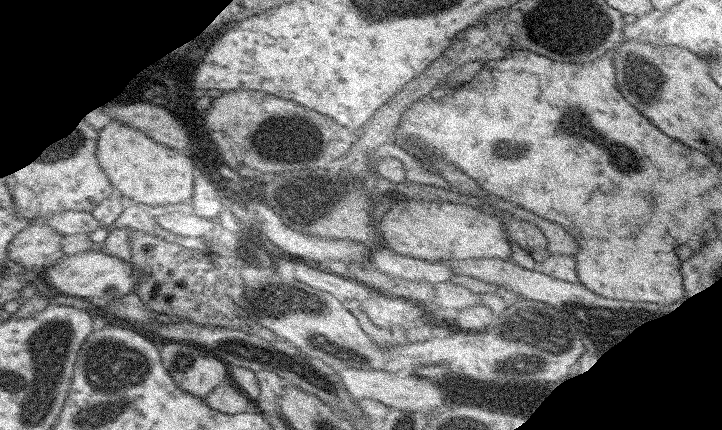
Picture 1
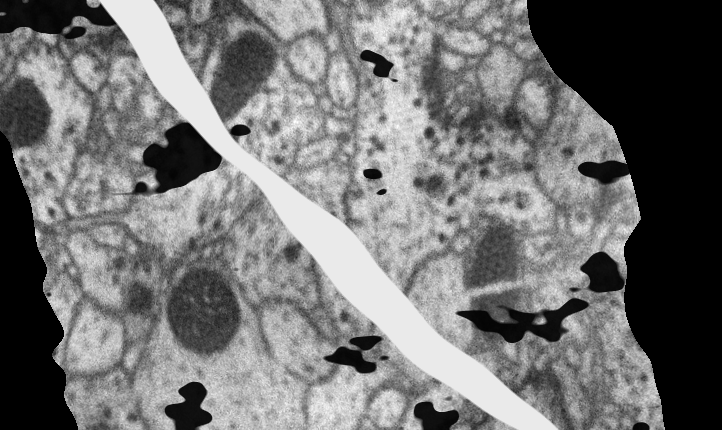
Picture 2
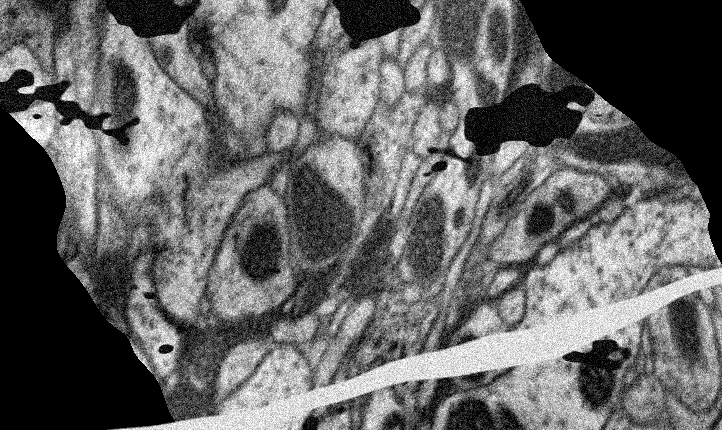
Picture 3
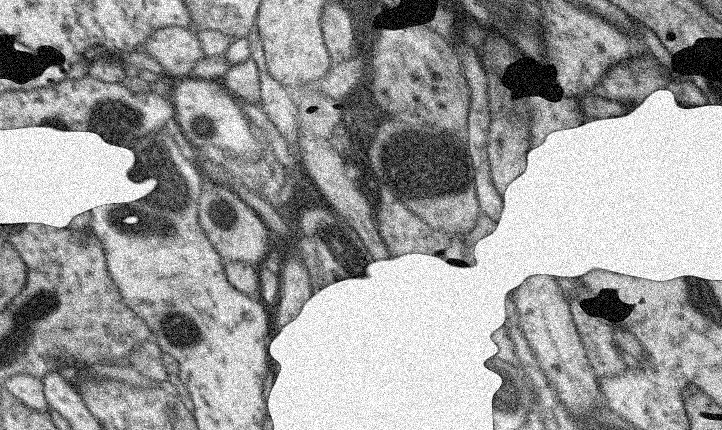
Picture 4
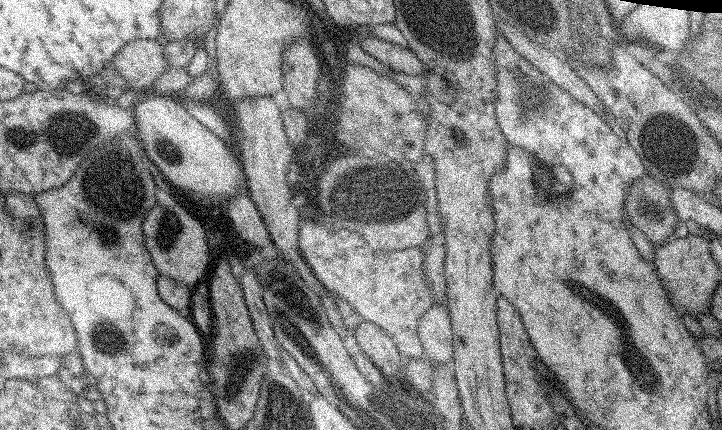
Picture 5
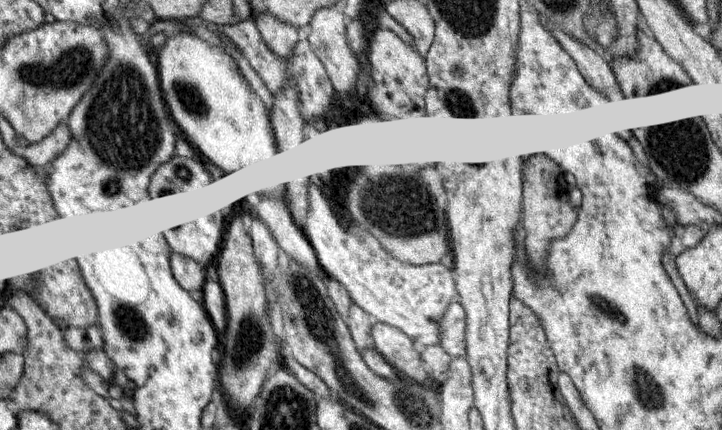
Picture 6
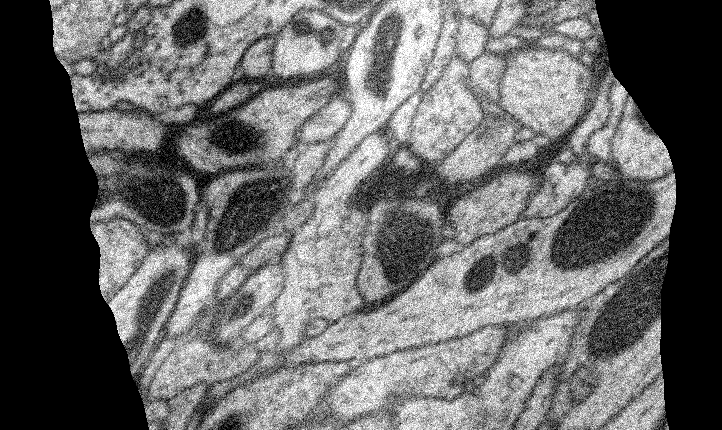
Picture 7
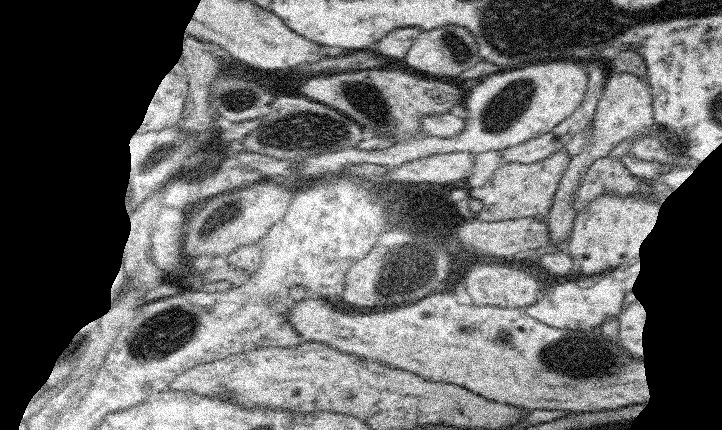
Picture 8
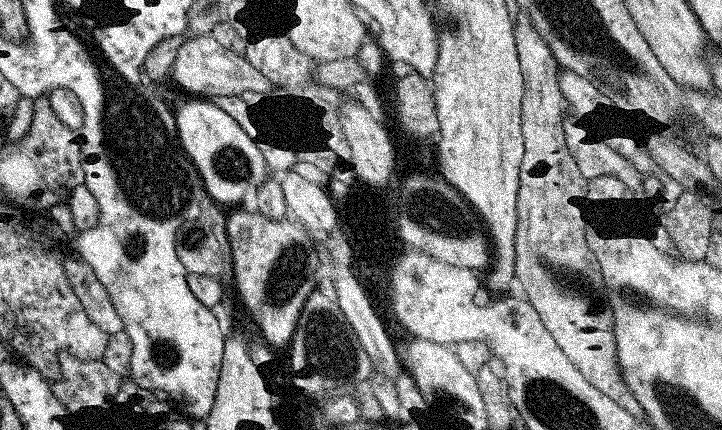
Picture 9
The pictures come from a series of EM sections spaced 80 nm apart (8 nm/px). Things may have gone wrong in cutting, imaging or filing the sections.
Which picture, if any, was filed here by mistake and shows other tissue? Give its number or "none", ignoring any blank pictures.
2

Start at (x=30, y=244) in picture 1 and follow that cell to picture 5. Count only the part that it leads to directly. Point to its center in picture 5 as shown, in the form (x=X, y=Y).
(x=141, y=63)

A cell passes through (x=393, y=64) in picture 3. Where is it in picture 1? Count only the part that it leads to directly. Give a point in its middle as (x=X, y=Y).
(x=390, y=264)

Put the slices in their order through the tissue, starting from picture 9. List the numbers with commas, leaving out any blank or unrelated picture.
9, 8, 7, 6, 5, 4, 3, 1

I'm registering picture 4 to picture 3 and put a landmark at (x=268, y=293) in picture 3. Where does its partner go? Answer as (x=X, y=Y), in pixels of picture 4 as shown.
(x=373, y=76)

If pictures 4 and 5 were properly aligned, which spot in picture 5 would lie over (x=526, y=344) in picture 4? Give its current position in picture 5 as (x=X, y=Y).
(x=458, y=391)

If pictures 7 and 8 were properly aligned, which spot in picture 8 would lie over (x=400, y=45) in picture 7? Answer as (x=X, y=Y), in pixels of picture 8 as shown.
(x=528, y=103)

